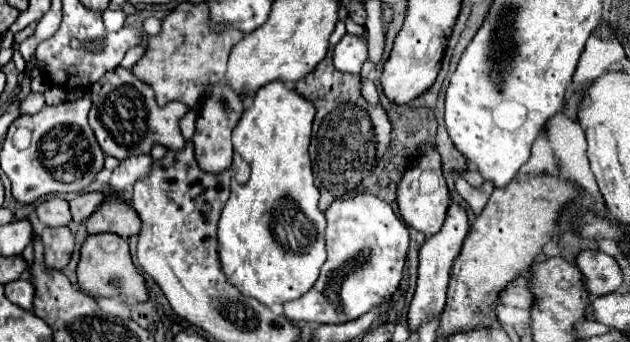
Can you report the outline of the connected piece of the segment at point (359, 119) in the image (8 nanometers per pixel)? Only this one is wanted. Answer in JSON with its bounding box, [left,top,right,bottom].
[295,50,389,212]

